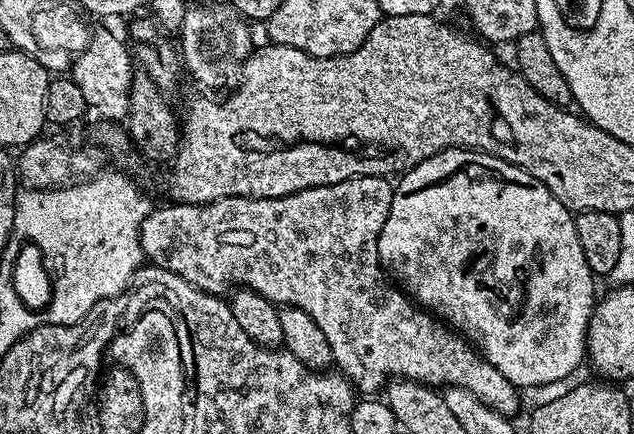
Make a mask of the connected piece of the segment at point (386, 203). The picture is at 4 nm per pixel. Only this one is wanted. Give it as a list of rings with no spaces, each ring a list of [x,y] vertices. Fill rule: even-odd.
[[[366,176],[363,178],[348,178],[339,184],[307,188],[282,198],[224,198],[218,202],[207,202],[203,206],[168,204],[169,206],[161,206],[158,210],[157,207],[150,209],[149,214],[143,220],[139,232],[141,253],[152,265],[171,271],[175,276],[187,280],[195,288],[206,290],[208,294],[221,296],[234,288],[248,288],[259,292],[259,296],[263,296],[267,301],[276,304],[278,307],[294,306],[295,308],[303,308],[303,312],[307,312],[307,316],[311,316],[311,320],[315,320],[315,324],[319,324],[319,328],[323,328],[323,336],[327,336],[327,344],[331,344],[336,369],[344,374],[360,393],[362,390],[362,395],[376,395],[378,393],[377,389],[380,391],[392,379],[409,379],[434,388],[458,386],[460,390],[466,390],[471,396],[475,396],[483,404],[487,404],[487,408],[506,416],[513,416],[513,413],[521,406],[521,398],[517,395],[520,394],[519,387],[511,384],[511,380],[507,380],[507,376],[503,376],[503,372],[499,372],[499,368],[495,368],[495,364],[491,364],[486,358],[482,358],[480,353],[466,339],[462,338],[456,330],[450,328],[444,321],[438,320],[424,309],[418,308],[412,301],[409,303],[404,298],[406,295],[387,277],[386,271],[380,263],[381,257],[377,251],[377,241],[379,240],[379,232],[383,232],[383,224],[389,215],[392,199],[393,186],[388,177]]]

